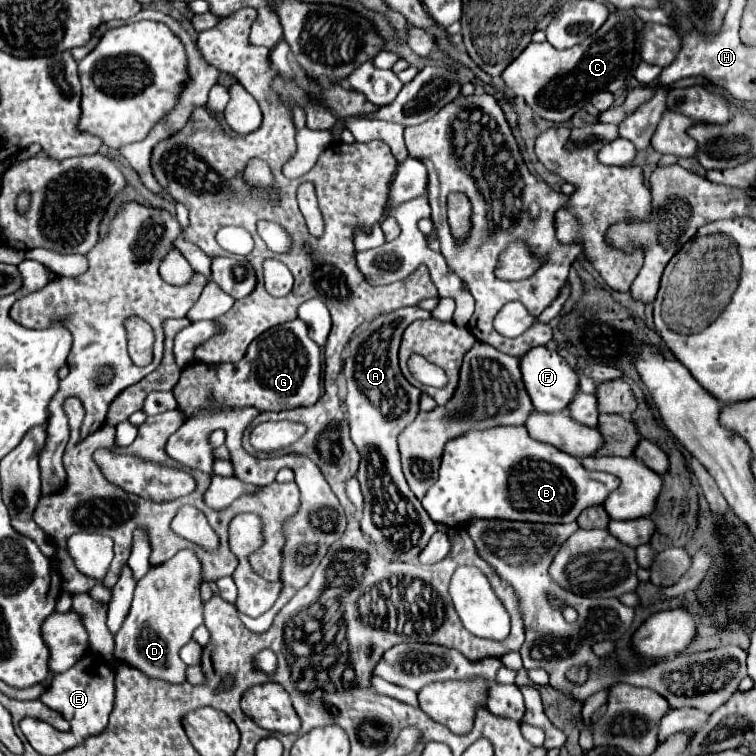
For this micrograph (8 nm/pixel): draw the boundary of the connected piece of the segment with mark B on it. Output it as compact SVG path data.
M495 426L491 430L475 430L475 432L469 432L469 434L463 434L459 438L453 438L445 444L445 452L443 452L443 462L441 462L441 468L439 468L439 480L429 488L429 492L425 494L425 498L421 500L423 502L423 508L427 510L427 514L431 516L433 522L441 522L449 528L457 528L457 526L463 526L467 524L471 518L503 518L503 520L523 520L523 522L551 522L551 524L557 524L557 522L573 522L585 508L589 506L595 506L595 504L603 504L603 500L609 496L609 492L613 492L615 488L619 486L619 480L607 472L589 472L581 466L579 458L567 454L567 452L561 452L557 450L555 446L551 444L545 444L545 442L539 442L539 440L533 440L525 426Z

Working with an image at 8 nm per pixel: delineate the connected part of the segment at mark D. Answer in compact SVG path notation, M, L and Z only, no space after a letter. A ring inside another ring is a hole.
M181 550L171 560L161 566L151 568L135 588L135 598L129 616L125 618L121 630L115 636L115 658L127 662L153 678L161 678L173 684L185 682L185 664L179 658L179 648L191 640L191 632L203 624L201 616L201 598L199 598L199 584L201 584L201 566L193 550Z

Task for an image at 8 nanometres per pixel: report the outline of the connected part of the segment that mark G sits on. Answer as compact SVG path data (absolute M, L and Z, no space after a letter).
M299 318L273 326L257 336L247 354L235 364L205 364L193 360L181 372L173 394L183 422L203 410L215 412L223 408L259 408L259 410L293 410L305 408L319 400L321 380L321 348L309 338L307 324Z

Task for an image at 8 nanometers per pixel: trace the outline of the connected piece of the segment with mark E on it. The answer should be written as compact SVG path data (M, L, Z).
M89 650L75 662L75 666L71 666L63 674L57 674L51 680L47 692L43 692L43 696L39 698L43 704L61 712L69 720L69 742L83 742L87 736L103 732L103 728L107 728L109 724L109 714L113 712L115 704L115 672L111 668L111 674L105 676L101 668L105 668L105 660L97 652Z

